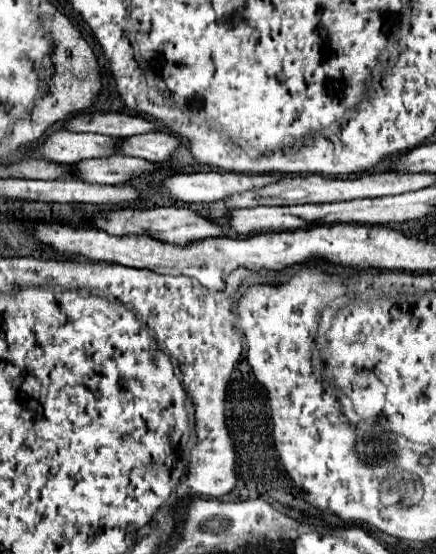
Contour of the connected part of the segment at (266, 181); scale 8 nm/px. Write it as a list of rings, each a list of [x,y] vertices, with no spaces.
[[[199,172],[199,174],[173,174],[163,180],[163,188],[183,202],[203,204],[225,200],[249,190],[259,190],[273,182],[279,182],[279,176]]]

